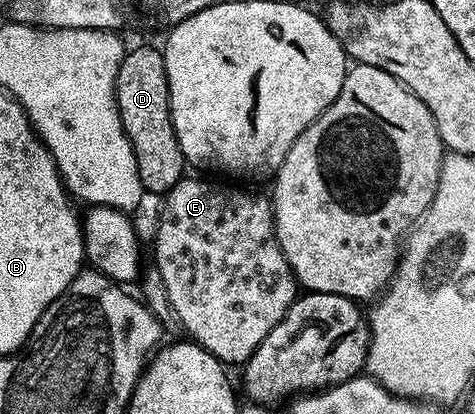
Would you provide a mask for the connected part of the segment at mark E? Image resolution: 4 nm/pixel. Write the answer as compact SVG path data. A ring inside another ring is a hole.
M192 175L186 176L175 188L164 194L161 207L161 225L157 229L157 235L152 242L153 257L157 260L155 271L163 279L163 287L167 291L167 299L173 308L173 317L181 320L181 325L186 329L188 336L198 345L202 345L211 355L215 355L226 366L244 366L250 355L267 339L271 327L287 315L293 301L299 296L297 278L294 277L287 259L277 242L275 227L273 226L273 207L268 196L260 197L257 193L248 193L245 189L228 189L225 185L212 185L209 181L196 181Z

